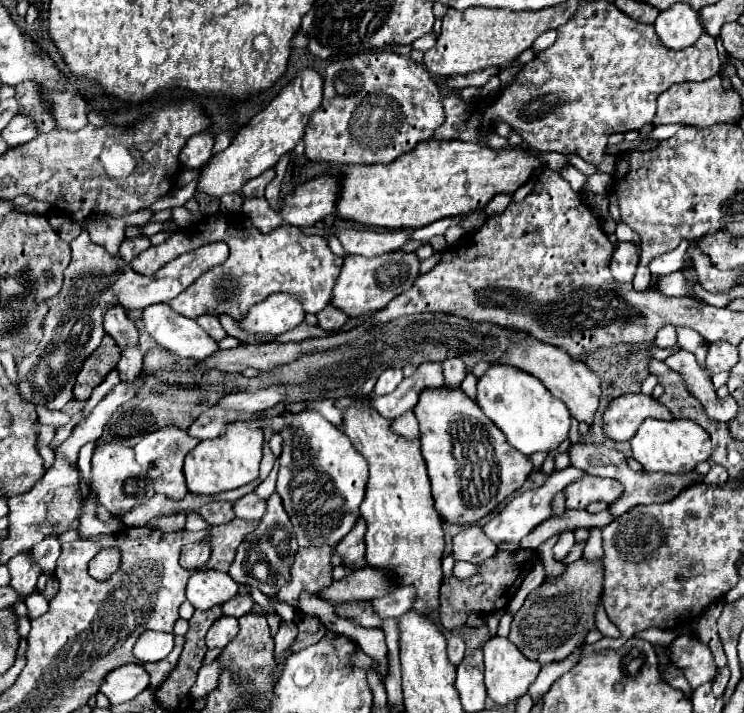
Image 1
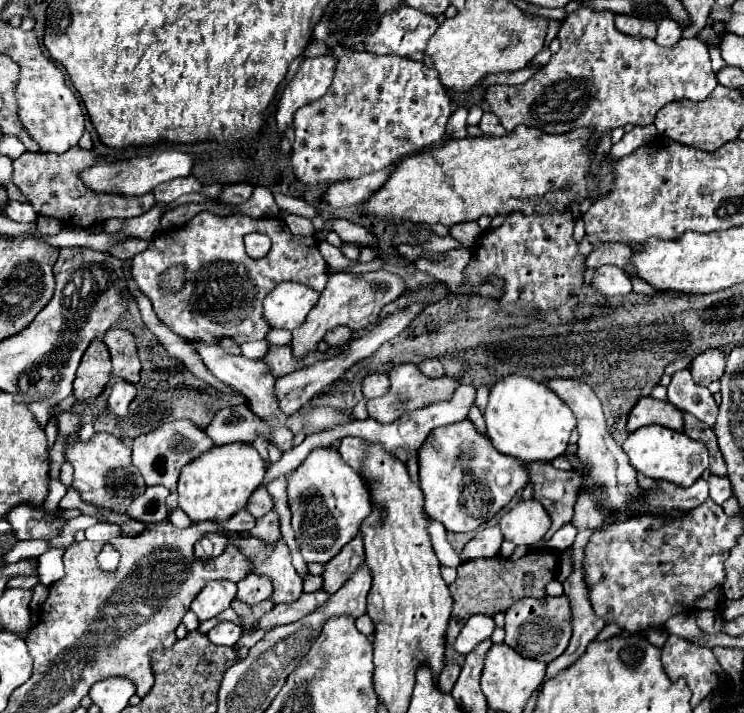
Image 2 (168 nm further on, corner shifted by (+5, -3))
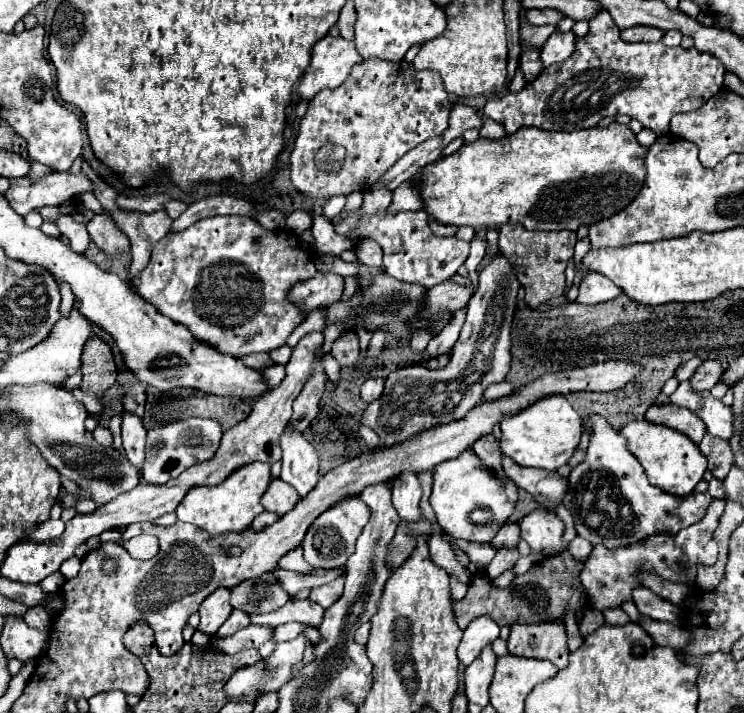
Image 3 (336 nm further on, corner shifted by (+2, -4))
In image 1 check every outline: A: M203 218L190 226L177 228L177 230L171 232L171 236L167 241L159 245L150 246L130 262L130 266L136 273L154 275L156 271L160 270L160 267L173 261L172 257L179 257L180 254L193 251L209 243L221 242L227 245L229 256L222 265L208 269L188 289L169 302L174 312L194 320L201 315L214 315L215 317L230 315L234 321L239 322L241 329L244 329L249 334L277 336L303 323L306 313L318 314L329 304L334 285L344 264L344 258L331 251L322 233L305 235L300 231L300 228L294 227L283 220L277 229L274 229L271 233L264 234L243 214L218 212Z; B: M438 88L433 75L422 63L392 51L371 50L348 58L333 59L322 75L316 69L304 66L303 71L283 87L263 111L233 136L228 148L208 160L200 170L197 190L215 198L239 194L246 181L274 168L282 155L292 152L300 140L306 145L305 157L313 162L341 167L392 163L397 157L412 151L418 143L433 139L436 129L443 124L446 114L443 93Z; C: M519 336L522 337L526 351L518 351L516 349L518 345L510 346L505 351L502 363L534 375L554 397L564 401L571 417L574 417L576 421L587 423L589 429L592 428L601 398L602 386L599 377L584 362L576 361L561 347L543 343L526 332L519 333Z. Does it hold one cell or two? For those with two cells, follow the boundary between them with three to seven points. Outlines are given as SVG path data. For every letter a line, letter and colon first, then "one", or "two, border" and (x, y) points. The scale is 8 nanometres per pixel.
A: two, border (307, 312), (293, 294), (280, 291), (272, 293), (257, 302), (239, 322)
B: two, border (323, 74), (320, 104), (311, 113), (301, 139)
C: one

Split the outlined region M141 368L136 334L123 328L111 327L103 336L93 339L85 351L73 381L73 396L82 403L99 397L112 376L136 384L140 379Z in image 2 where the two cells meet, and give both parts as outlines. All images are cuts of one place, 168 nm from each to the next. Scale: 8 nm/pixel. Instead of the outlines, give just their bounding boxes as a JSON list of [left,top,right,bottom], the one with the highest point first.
[[101,327,141,384],[72,337,112,403]]

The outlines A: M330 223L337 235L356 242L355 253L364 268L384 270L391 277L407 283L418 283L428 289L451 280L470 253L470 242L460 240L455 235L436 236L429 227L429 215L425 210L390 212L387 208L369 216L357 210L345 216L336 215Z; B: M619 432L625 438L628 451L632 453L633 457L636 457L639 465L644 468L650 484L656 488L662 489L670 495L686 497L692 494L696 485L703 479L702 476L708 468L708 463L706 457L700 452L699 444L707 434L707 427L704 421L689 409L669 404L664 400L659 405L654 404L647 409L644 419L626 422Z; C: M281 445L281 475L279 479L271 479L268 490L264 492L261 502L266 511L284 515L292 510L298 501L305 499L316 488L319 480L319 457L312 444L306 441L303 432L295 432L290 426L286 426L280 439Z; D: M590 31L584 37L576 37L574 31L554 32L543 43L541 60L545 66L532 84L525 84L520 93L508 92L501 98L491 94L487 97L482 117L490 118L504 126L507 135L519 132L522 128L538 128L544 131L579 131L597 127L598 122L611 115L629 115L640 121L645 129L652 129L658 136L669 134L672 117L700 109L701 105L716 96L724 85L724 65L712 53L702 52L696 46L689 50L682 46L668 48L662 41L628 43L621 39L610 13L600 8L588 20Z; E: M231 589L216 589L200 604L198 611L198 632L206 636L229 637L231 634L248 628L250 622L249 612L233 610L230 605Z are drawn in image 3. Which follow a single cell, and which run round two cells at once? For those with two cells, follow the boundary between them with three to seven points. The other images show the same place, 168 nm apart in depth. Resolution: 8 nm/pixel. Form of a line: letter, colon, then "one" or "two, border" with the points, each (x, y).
A: two, border (356, 242), (359, 239), (372, 239), (380, 248), (384, 269)
B: two, border (645, 418), (650, 422), (675, 428), (687, 435), (698, 445)
C: two, border (279, 478), (289, 483), (301, 498)
D: two, border (577, 37), (574, 51), (569, 56), (545, 67)
E: two, border (233, 610), (223, 623), (215, 635)

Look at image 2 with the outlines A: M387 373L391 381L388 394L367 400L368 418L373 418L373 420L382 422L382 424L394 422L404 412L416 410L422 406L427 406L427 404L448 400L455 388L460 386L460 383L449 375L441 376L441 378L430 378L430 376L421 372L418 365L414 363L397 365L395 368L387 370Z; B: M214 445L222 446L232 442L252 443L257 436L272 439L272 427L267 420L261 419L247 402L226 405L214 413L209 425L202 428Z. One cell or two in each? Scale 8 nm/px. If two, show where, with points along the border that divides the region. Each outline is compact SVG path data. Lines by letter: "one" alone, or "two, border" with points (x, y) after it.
A: one
B: one

